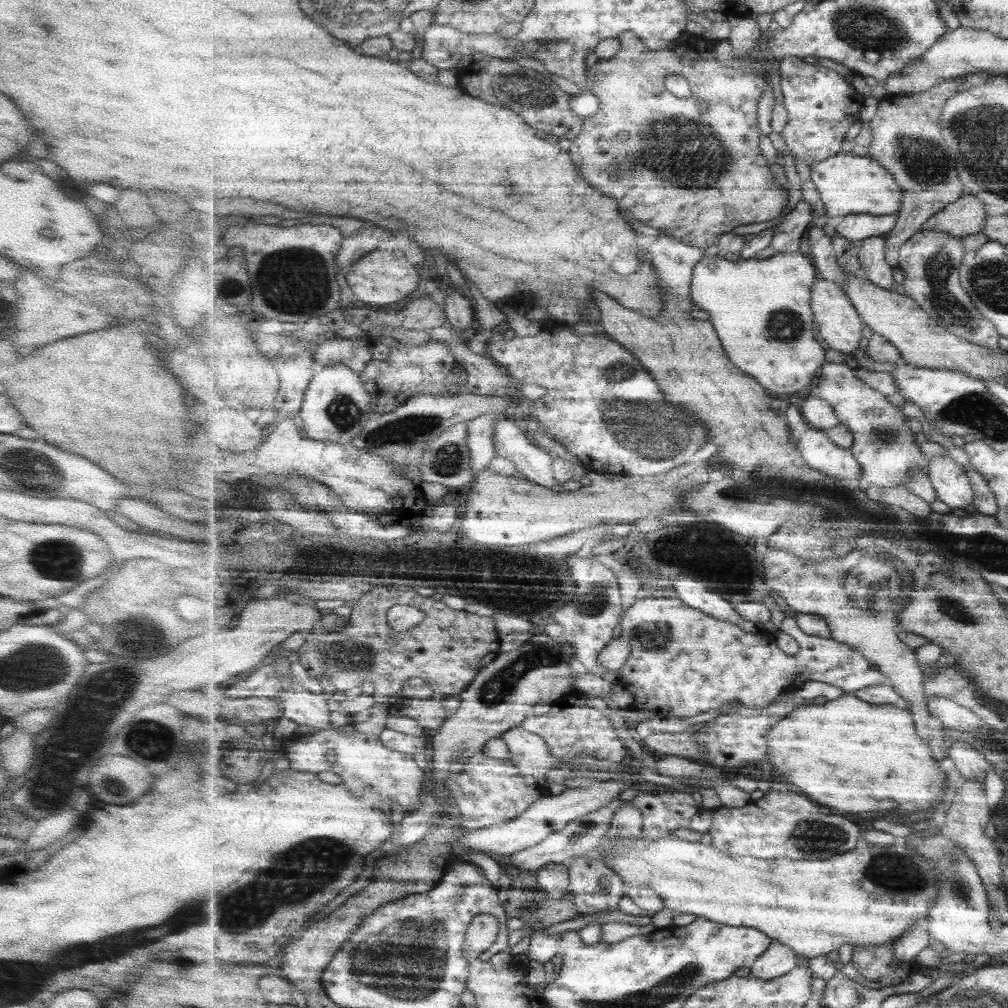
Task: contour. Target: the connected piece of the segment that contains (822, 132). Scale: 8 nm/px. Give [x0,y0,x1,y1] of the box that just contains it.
[780,56,865,165]

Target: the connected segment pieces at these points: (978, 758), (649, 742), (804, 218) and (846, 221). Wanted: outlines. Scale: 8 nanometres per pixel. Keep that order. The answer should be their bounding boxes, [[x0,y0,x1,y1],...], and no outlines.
[[948,742,993,783],[641,730,703,761],[770,198,815,252],[835,213,898,241]]

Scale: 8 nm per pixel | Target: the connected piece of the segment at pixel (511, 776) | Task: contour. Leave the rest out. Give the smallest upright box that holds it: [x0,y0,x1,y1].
[447,752,543,830]

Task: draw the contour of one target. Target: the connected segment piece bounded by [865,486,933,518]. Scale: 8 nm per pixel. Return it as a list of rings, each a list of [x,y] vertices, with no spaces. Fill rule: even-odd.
[[[870,486],[865,491],[870,499],[879,501],[883,505],[891,504],[892,506],[897,506],[922,518],[927,518],[933,513],[931,504],[906,486],[896,486],[888,489]]]

